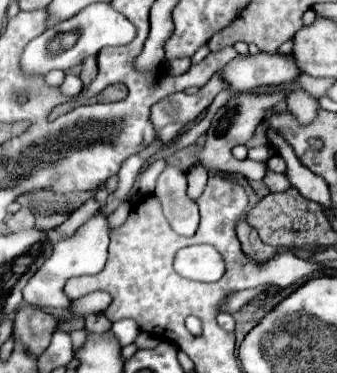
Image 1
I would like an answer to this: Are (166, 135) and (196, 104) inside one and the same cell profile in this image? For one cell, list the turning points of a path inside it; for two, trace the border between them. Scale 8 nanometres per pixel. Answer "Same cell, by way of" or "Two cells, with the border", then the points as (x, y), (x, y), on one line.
Same cell, by way of (180, 119)

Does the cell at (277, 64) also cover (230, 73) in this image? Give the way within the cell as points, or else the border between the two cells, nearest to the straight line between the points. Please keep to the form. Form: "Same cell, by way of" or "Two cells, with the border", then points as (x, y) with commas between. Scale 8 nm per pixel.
Same cell, by way of (254, 63)

